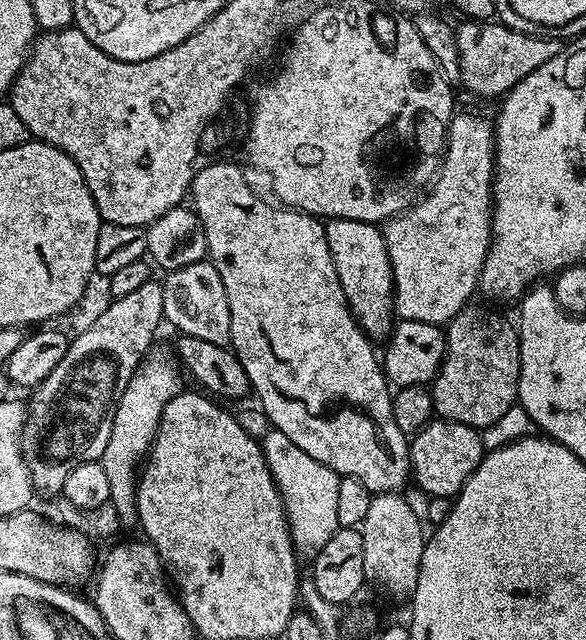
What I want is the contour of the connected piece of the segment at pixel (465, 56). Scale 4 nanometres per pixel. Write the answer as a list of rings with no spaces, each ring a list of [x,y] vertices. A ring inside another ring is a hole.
[[[468,20],[464,25],[456,28],[456,49],[460,59],[459,83],[462,82],[476,96],[503,97],[526,74],[534,74],[542,62],[550,62],[550,58],[557,56],[561,50],[561,41],[543,40],[543,35],[531,32],[519,32],[499,22],[481,22],[479,20]]]

